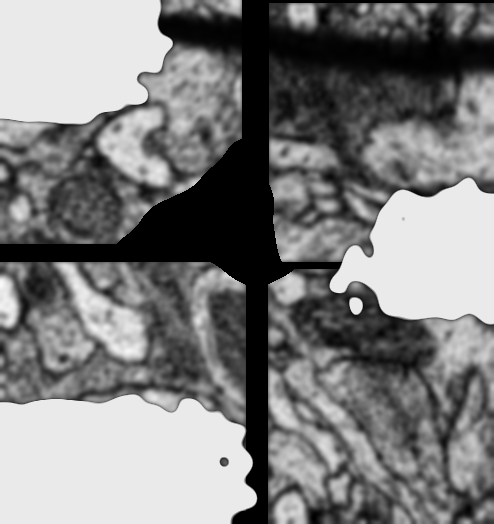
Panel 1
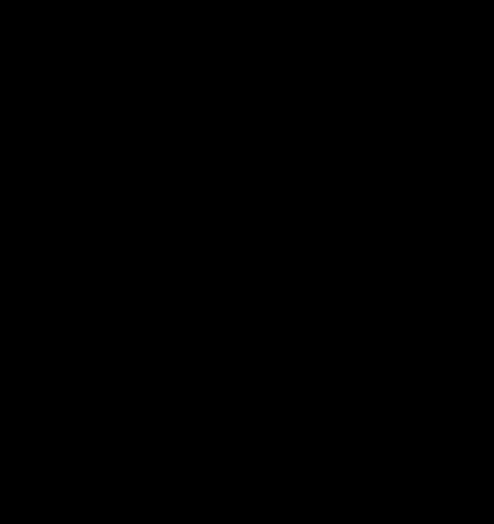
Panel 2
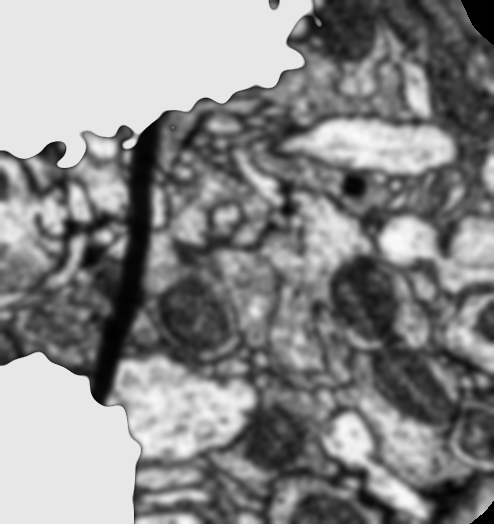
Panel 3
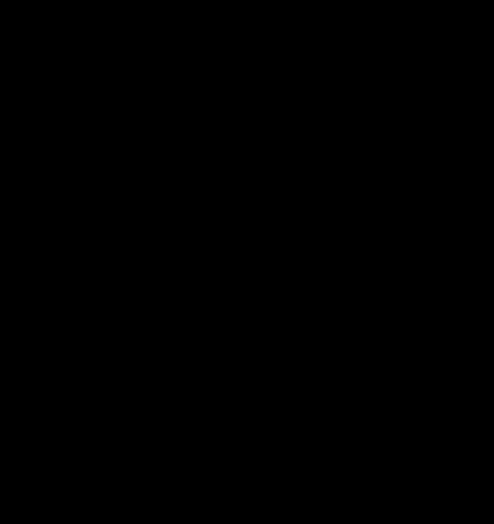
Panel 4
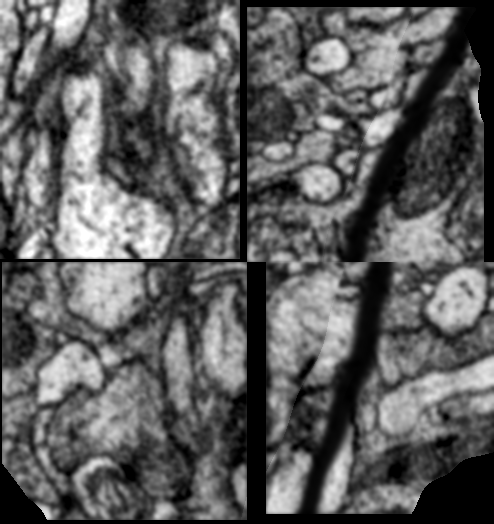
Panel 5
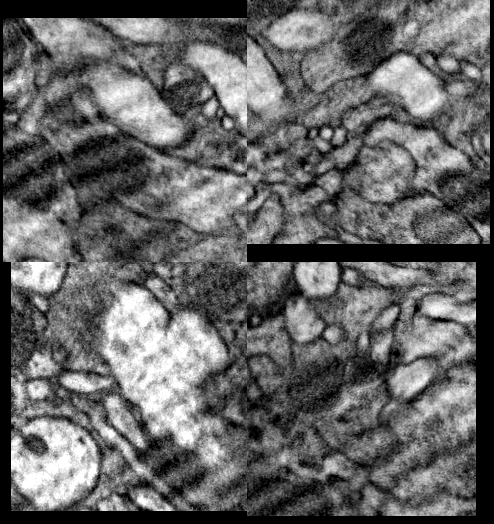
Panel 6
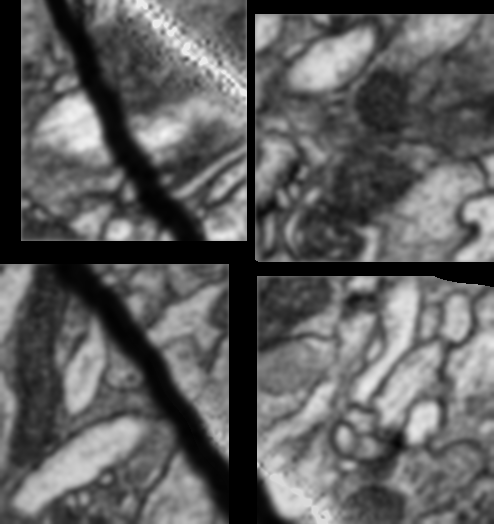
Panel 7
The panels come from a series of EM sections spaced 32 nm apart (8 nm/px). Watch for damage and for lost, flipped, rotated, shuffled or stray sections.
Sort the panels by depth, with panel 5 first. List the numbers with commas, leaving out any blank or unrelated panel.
5, 1, 7, 6, 3

